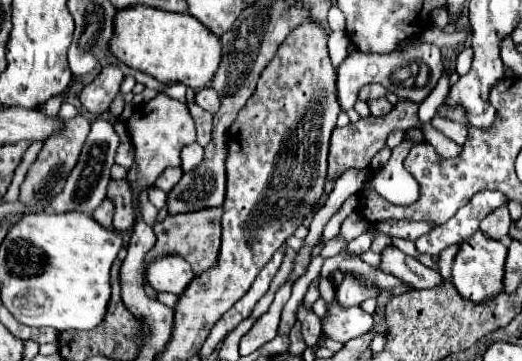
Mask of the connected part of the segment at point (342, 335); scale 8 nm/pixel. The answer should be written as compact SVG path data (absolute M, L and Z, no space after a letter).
M336 300L332 302L332 308L330 308L330 312L326 314L326 320L324 320L326 336L332 338L332 340L338 340L342 344L346 344L352 338L362 336L372 326L374 326L374 318L370 314L366 314L360 306L340 308L336 304Z

